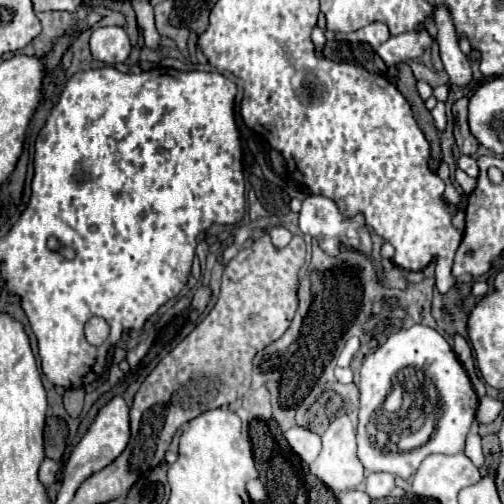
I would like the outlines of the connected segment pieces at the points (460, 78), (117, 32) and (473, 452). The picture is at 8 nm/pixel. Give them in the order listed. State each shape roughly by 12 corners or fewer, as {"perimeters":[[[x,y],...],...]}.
{"perimeters":[[[435,8],[439,46],[451,84],[473,82],[467,56],[459,50],[453,22],[445,8]],[[119,26],[97,28],[89,48],[107,66],[125,62],[131,44]],[[477,420],[467,434],[465,454],[481,468],[485,454],[481,448],[481,438],[477,432]]]}

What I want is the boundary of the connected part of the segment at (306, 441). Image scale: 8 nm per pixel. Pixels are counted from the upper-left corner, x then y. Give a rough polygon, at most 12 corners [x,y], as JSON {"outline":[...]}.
{"outline":[[305,428],[285,432],[289,446],[305,464],[321,452],[321,438]]}

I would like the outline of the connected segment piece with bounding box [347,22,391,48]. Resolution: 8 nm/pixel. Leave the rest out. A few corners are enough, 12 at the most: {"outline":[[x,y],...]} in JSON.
{"outline":[[373,22],[347,34],[349,42],[381,46],[391,34],[385,24]]}

